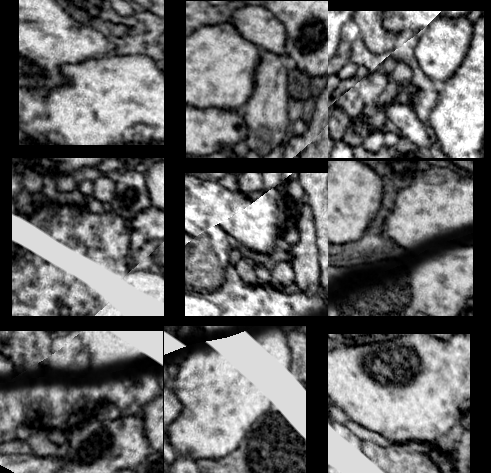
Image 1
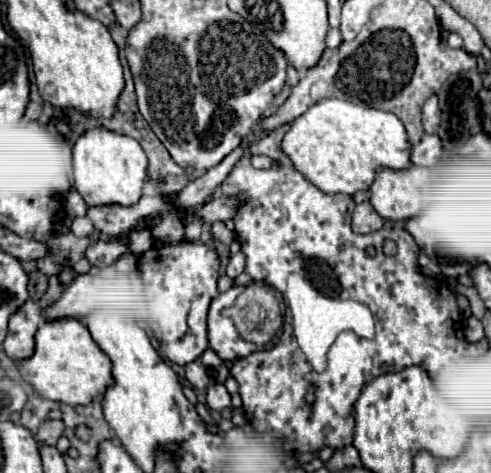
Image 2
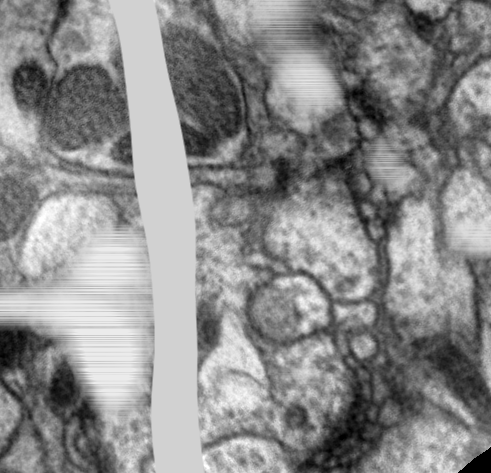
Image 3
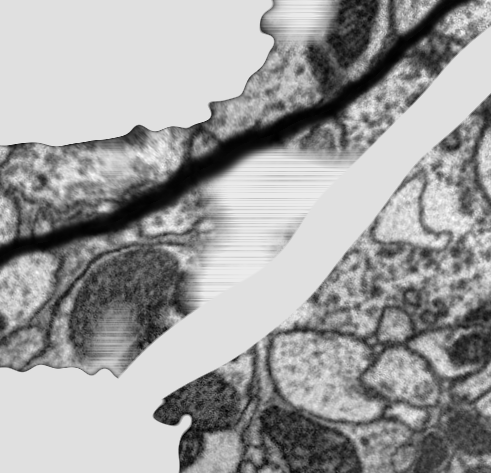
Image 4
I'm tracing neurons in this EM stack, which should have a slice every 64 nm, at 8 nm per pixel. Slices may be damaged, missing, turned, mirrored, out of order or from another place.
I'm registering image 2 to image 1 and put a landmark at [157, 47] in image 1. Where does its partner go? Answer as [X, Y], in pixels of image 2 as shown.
[96, 414]

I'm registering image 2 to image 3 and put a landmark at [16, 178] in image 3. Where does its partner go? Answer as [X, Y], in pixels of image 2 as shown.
[335, 63]

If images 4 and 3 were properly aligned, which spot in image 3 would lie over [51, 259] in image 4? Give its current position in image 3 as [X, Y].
[248, 27]

